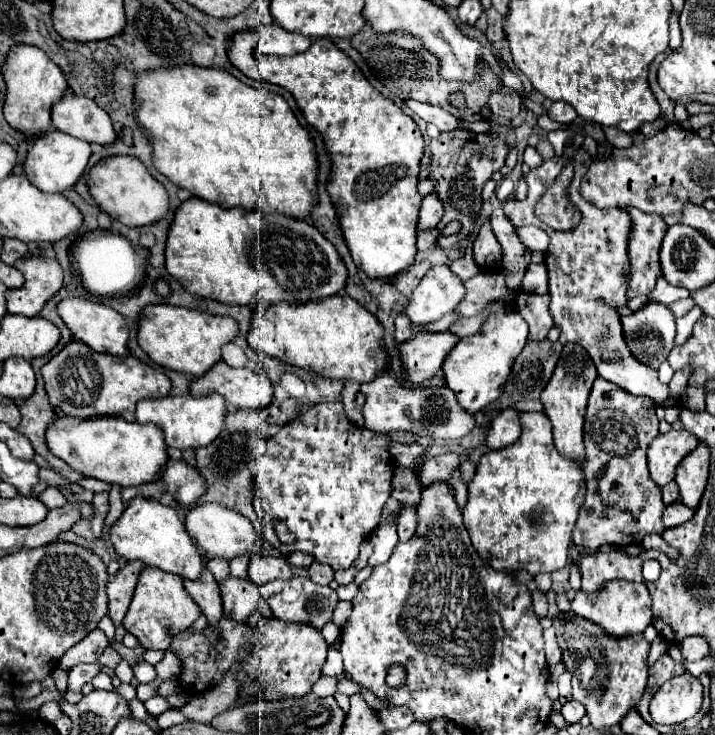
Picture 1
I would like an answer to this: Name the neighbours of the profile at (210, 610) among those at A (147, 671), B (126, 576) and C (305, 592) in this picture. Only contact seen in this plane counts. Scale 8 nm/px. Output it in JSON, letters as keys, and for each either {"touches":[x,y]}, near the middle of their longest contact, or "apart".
{"A":"apart","B":"apart","C":"apart"}

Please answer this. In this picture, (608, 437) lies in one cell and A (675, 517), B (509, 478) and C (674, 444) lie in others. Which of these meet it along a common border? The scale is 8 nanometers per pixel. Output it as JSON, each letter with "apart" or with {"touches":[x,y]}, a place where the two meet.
{"A":{"touches":[661,517]},"B":{"touches":[581,505]},"C":{"touches":[647,464]}}

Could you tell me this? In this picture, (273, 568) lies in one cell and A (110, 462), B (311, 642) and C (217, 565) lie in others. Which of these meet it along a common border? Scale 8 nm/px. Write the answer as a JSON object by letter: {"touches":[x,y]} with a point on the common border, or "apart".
{"A":"apart","B":"apart","C":"apart"}

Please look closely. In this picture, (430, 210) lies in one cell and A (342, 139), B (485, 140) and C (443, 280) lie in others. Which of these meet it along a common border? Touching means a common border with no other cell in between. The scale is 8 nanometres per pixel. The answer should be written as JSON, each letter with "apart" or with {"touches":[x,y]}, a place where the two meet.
{"A":{"touches":[418,214]},"B":{"touches":[442,205]},"C":"apart"}

